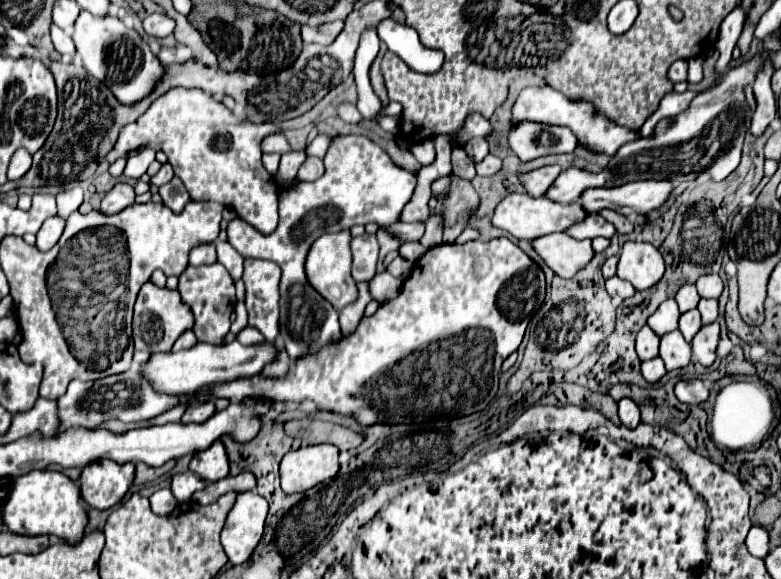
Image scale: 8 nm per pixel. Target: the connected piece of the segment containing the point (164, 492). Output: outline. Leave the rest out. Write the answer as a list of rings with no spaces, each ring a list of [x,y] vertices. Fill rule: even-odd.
[[[159,489],[159,491],[155,491],[155,493],[149,497],[149,501],[151,501],[153,513],[157,513],[157,515],[169,515],[169,513],[177,507],[177,499],[169,493],[169,489]]]

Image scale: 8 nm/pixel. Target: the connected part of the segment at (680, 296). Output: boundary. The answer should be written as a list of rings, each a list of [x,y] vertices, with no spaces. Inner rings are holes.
[[[689,283],[683,285],[683,287],[679,289],[679,293],[675,295],[675,301],[677,301],[681,313],[685,313],[685,311],[689,311],[689,309],[697,309],[699,299],[701,299],[701,297],[697,295],[695,285],[689,285]]]

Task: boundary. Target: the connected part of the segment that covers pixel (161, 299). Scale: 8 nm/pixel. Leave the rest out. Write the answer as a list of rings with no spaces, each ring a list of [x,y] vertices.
[[[147,281],[137,297],[135,303],[135,315],[133,315],[133,343],[135,349],[147,351],[147,353],[167,353],[171,351],[173,343],[189,329],[193,329],[195,317],[189,305],[181,301],[179,291],[171,289],[159,289],[151,281]]]

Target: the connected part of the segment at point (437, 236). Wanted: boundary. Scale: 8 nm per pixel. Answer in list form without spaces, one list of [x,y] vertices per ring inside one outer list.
[[[431,215],[431,217],[429,217],[429,221],[427,221],[427,225],[425,225],[425,235],[423,235],[423,239],[421,239],[421,245],[423,245],[425,249],[431,249],[431,247],[435,247],[435,245],[443,243],[441,233],[443,233],[441,217]]]

